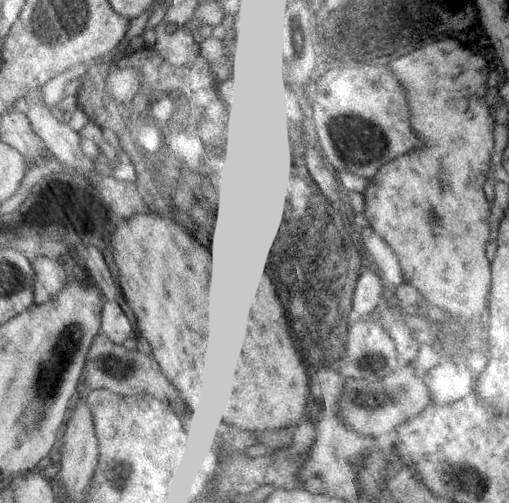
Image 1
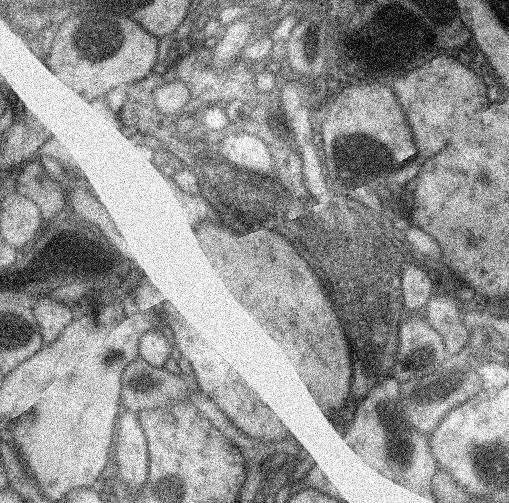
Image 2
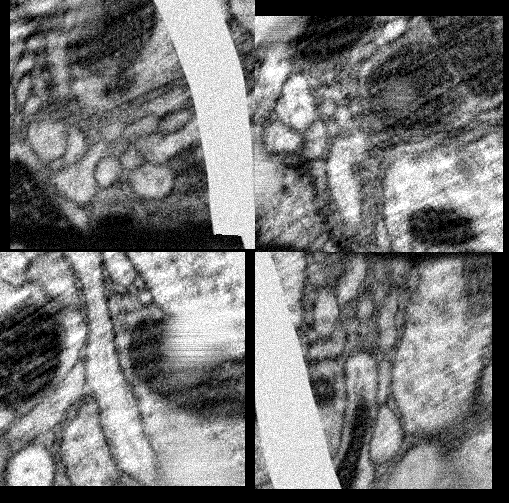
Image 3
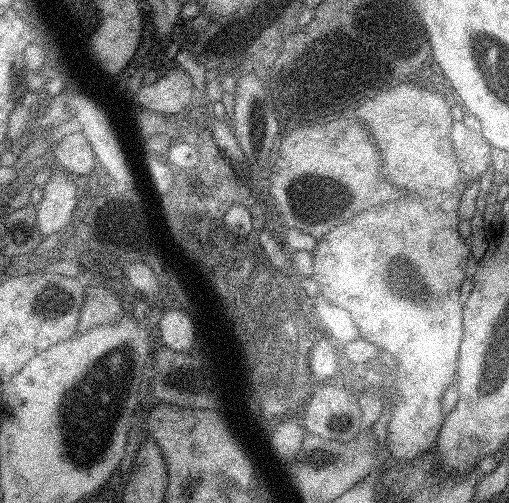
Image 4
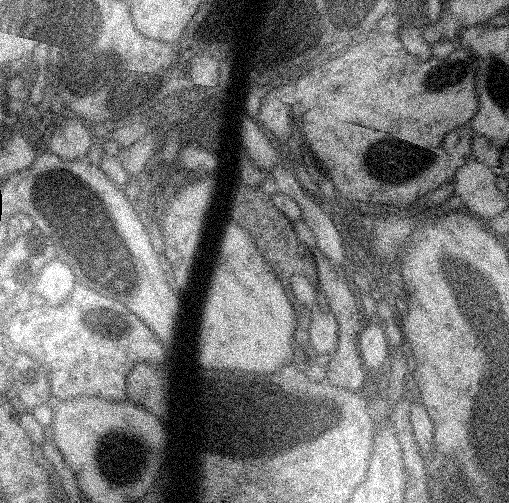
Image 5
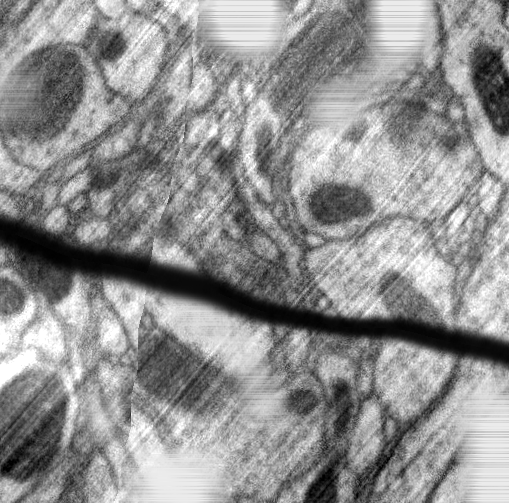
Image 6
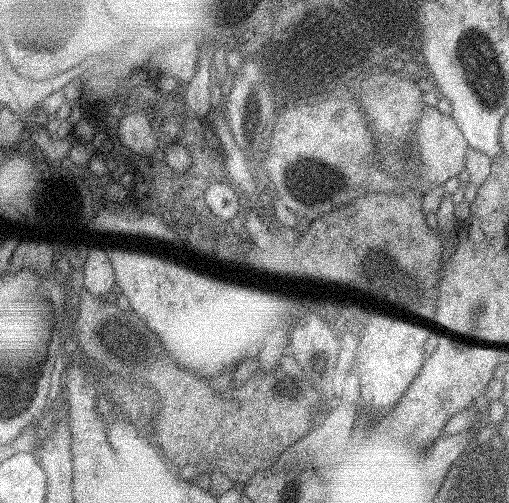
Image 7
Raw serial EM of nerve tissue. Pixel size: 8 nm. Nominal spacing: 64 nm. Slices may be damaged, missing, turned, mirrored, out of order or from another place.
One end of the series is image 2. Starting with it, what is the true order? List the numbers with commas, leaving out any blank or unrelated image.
2, 1, 4, 7, 6, 3, 5

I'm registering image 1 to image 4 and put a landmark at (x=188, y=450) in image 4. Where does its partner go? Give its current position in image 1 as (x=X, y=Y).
(x=117, y=439)

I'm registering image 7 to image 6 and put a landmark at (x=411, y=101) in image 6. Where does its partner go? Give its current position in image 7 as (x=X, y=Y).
(x=399, y=87)

